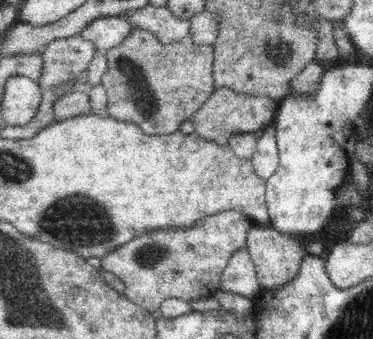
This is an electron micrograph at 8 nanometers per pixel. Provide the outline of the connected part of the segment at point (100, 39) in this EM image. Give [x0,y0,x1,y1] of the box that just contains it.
[80,17,136,51]

